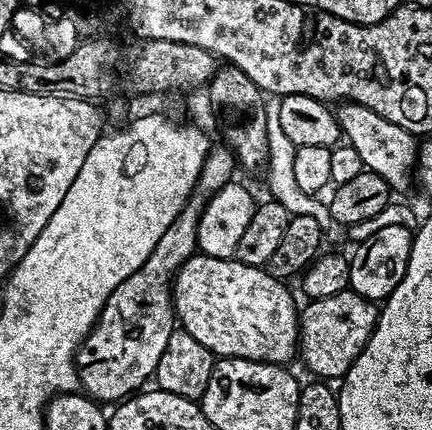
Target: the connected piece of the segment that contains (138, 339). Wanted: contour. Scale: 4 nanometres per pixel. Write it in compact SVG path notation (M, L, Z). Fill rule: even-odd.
M212 147L205 158L205 166L201 166L195 189L191 191L181 214L177 214L173 226L169 226L169 230L161 234L157 246L153 246L153 254L145 258L143 265L129 274L129 278L125 278L125 282L121 282L121 286L117 286L113 294L109 294L91 333L75 353L80 385L92 400L122 402L128 396L138 393L146 385L143 383L154 377L157 362L161 362L161 354L165 354L169 334L177 328L173 299L175 276L179 267L190 256L196 255L199 247L199 219L205 206L213 198L213 194L217 194L217 190L232 183L234 176L231 175L234 172L237 172L237 161L230 148Z

